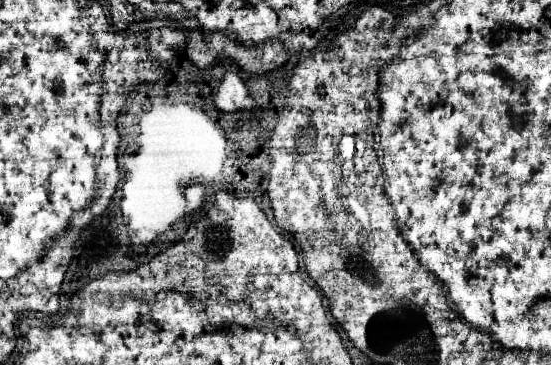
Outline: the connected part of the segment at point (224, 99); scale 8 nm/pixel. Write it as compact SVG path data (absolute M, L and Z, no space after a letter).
M229 71L223 77L223 81L219 83L219 91L215 95L215 107L221 111L227 111L227 113L257 111L259 109L235 71Z

